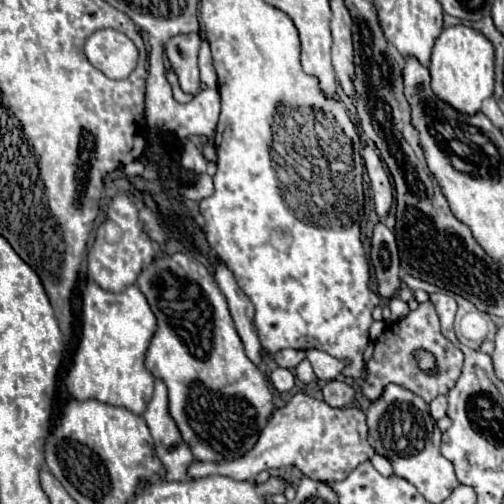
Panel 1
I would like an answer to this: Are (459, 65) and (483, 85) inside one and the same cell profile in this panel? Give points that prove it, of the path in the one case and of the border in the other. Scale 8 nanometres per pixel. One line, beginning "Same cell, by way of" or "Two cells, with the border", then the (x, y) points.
Same cell, by way of (481, 74)

